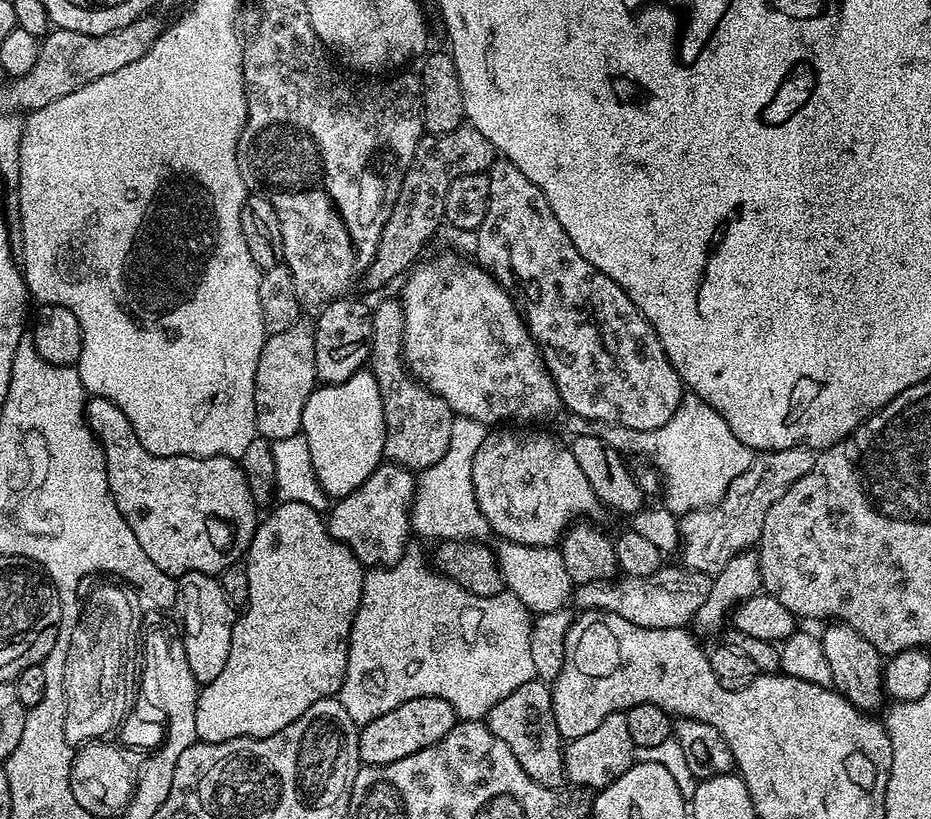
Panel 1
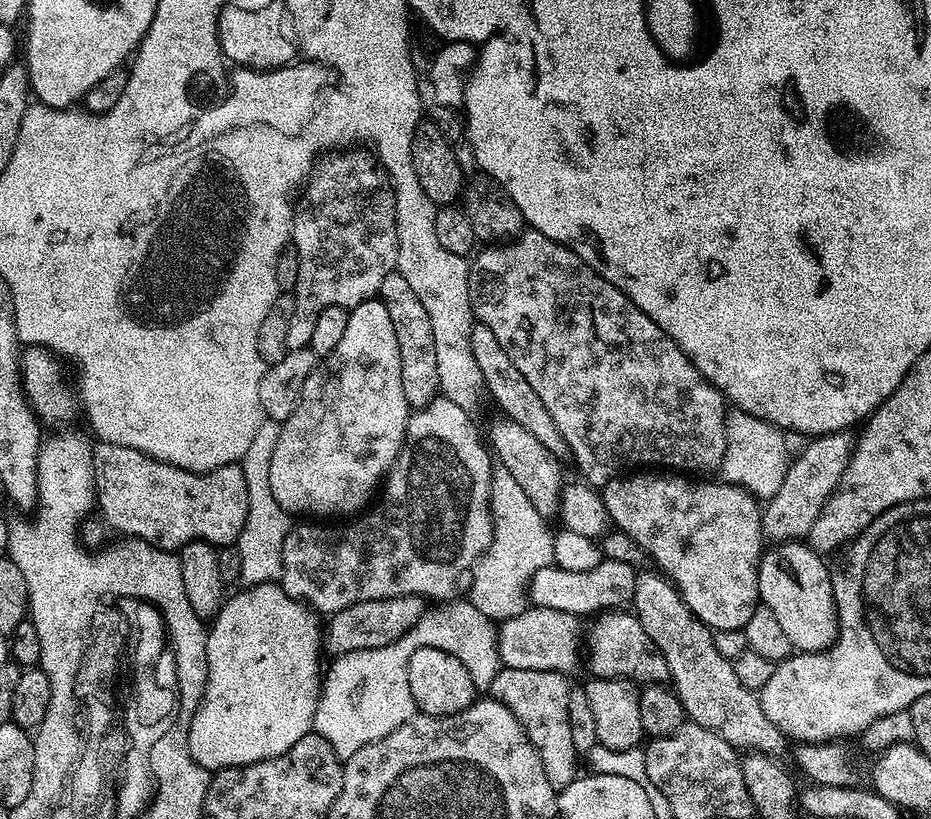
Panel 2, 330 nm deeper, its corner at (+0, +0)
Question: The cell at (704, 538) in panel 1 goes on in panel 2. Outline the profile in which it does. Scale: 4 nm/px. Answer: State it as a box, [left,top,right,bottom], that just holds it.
[530,559,636,618]

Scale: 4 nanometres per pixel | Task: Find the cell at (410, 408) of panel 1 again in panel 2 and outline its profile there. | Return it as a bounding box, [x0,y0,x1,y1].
[378,271,441,409]

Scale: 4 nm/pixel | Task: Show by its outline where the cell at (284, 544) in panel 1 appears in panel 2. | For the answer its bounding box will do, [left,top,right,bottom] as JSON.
[188,582,322,770]

